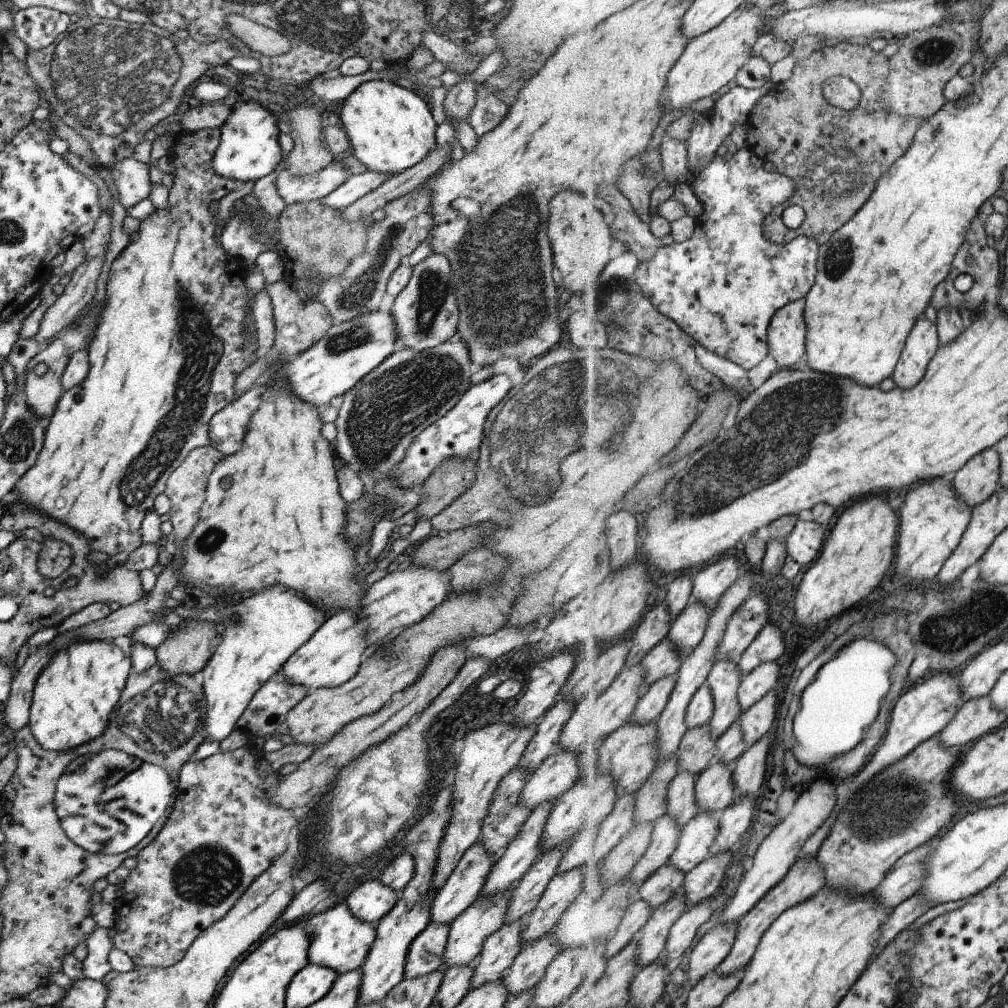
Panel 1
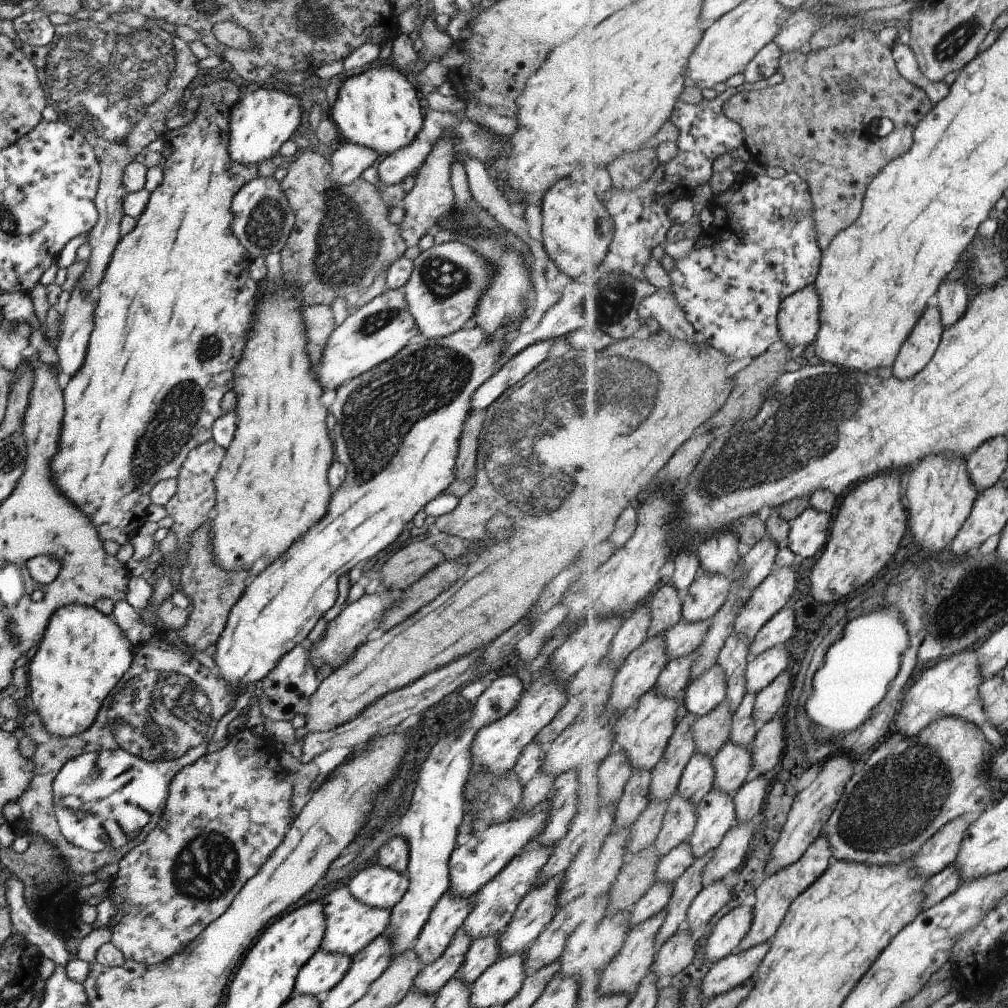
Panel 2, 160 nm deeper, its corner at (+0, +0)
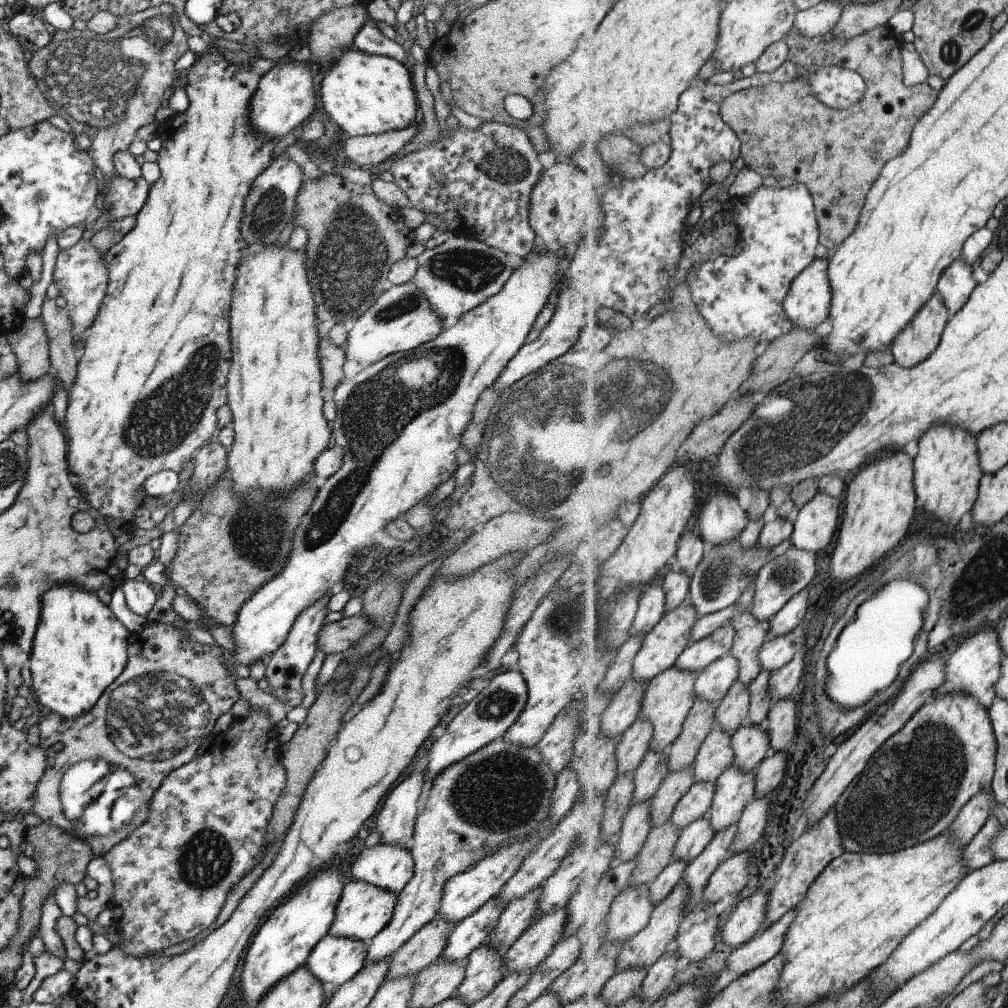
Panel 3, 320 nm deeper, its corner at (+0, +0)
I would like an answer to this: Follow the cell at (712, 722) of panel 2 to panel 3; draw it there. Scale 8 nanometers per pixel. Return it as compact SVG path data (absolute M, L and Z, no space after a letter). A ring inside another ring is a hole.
M737 680L732 689L720 702L716 710L716 720L727 732L732 735L747 722L751 710L750 687Z

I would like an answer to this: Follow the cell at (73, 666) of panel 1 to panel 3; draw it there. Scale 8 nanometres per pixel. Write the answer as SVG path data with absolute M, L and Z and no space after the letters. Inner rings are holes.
M71 583L53 585L40 594L40 609L29 655L31 692L51 713L63 718L75 719L90 709L101 692L123 672L126 665L126 648L133 635L103 604L96 593Z

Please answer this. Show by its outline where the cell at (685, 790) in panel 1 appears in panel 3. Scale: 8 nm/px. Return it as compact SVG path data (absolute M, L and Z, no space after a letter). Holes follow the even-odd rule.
M715 722L711 734L701 745L696 759L694 771L696 782L717 782L718 778L733 764L735 760L732 734Z

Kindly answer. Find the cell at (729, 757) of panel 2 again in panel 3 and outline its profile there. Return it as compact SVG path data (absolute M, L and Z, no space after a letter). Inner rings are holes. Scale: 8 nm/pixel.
M747 722L741 725L732 736L735 751L733 765L740 766L744 771L757 770L760 764L772 753L770 734L763 724L751 725Z

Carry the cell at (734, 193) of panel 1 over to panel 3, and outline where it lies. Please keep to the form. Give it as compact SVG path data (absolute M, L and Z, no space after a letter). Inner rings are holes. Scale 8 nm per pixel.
M797 183L788 188L765 188L765 186L758 188L752 195L745 198L731 197L726 195L723 199L723 209L729 211L736 220L738 227L741 228L741 252L740 254L732 254L731 256L719 255L715 259L708 260L705 264L698 267L692 275L687 276L687 284L692 290L693 300L700 308L701 314L705 317L705 320L709 323L709 326L714 330L716 336L720 336L726 341L732 341L735 339L748 339L749 337L755 337L758 341L773 340L773 338L779 338L779 336L786 335L787 332L791 332L794 327L794 322L788 317L788 314L784 309L784 302L787 298L789 291L792 288L793 281L796 276L809 267L810 264L816 259L817 254L820 253L820 225L818 224L818 218L816 217L816 206L814 205L814 198L812 192L803 183Z

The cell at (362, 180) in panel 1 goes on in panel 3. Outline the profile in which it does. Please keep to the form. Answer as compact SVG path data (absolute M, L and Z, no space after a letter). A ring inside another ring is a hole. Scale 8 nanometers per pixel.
M449 122L447 135L422 150L407 153L390 168L393 182L408 196L410 206L423 214L441 216L448 233L465 235L495 247L511 258L522 258L533 250L535 236L528 223L528 196L538 179L541 165L522 128L503 123L484 122L476 130L466 130Z

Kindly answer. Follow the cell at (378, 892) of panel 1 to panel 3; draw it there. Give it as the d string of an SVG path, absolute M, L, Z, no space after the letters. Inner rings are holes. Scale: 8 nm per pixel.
M377 843L365 848L351 865L349 875L397 894L409 882L414 862L408 848Z

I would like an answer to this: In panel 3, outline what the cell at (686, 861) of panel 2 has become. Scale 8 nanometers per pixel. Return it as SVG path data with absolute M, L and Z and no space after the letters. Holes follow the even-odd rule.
M709 815L689 823L680 832L674 854L675 860L691 862L705 850L715 835L716 830Z

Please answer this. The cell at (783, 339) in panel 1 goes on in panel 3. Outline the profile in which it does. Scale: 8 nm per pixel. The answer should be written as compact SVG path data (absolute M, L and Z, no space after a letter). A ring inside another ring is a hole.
M831 252L817 257L793 281L784 302L785 312L795 327L815 330L826 327L832 310L832 284L828 275Z

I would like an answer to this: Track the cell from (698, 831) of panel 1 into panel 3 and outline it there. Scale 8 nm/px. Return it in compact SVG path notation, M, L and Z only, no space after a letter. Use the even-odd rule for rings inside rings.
M733 764L718 778L714 803L709 812L716 832L740 821L747 805L757 797L756 782L757 770L744 771Z

